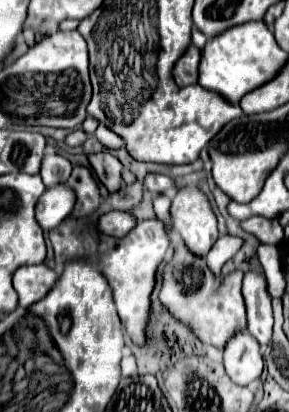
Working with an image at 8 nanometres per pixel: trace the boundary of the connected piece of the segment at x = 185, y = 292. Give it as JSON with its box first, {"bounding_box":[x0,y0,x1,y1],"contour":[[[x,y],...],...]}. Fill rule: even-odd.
{"bounding_box":[160,244,246,348],"contour":[[[180,244],[174,256],[166,262],[164,268],[164,282],[160,290],[162,304],[170,310],[174,318],[188,324],[194,334],[210,346],[224,348],[232,336],[246,330],[246,304],[240,292],[242,286],[242,272],[232,272],[224,282],[216,280],[210,270],[206,268],[204,258],[194,258],[184,244]]]}

